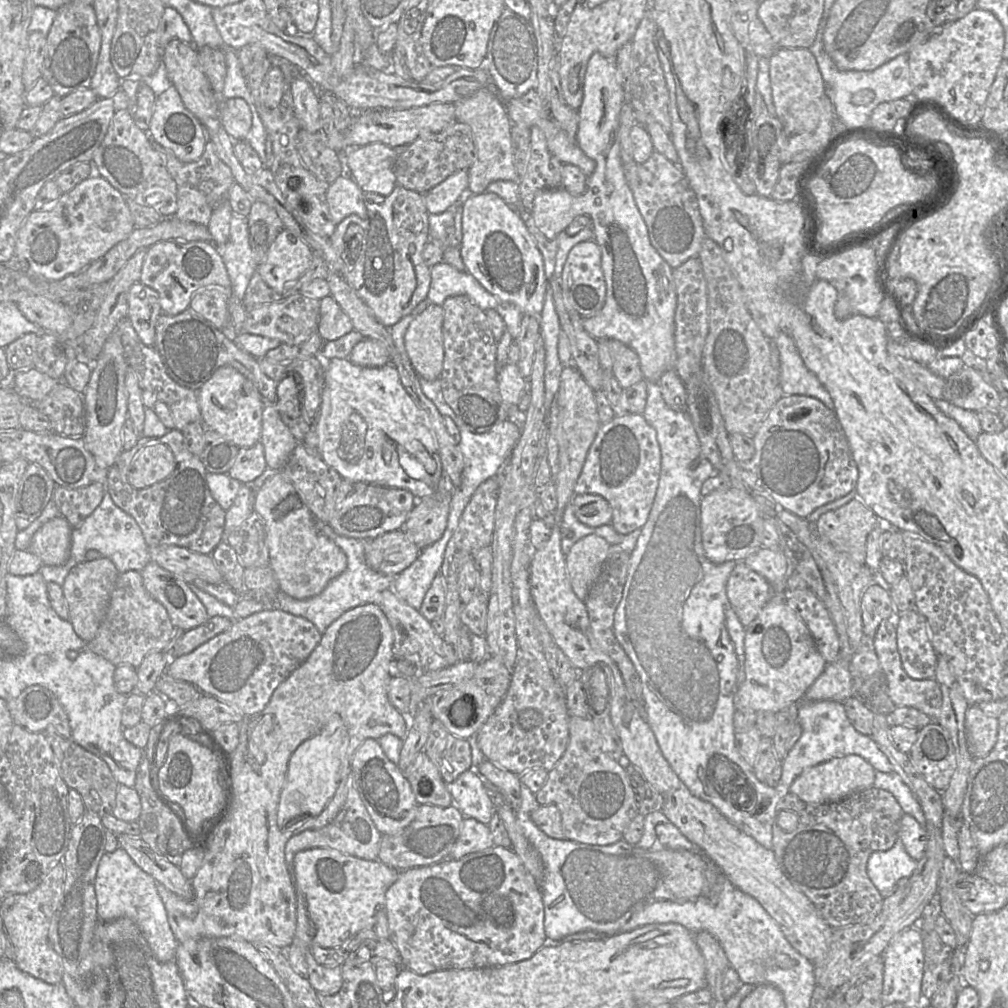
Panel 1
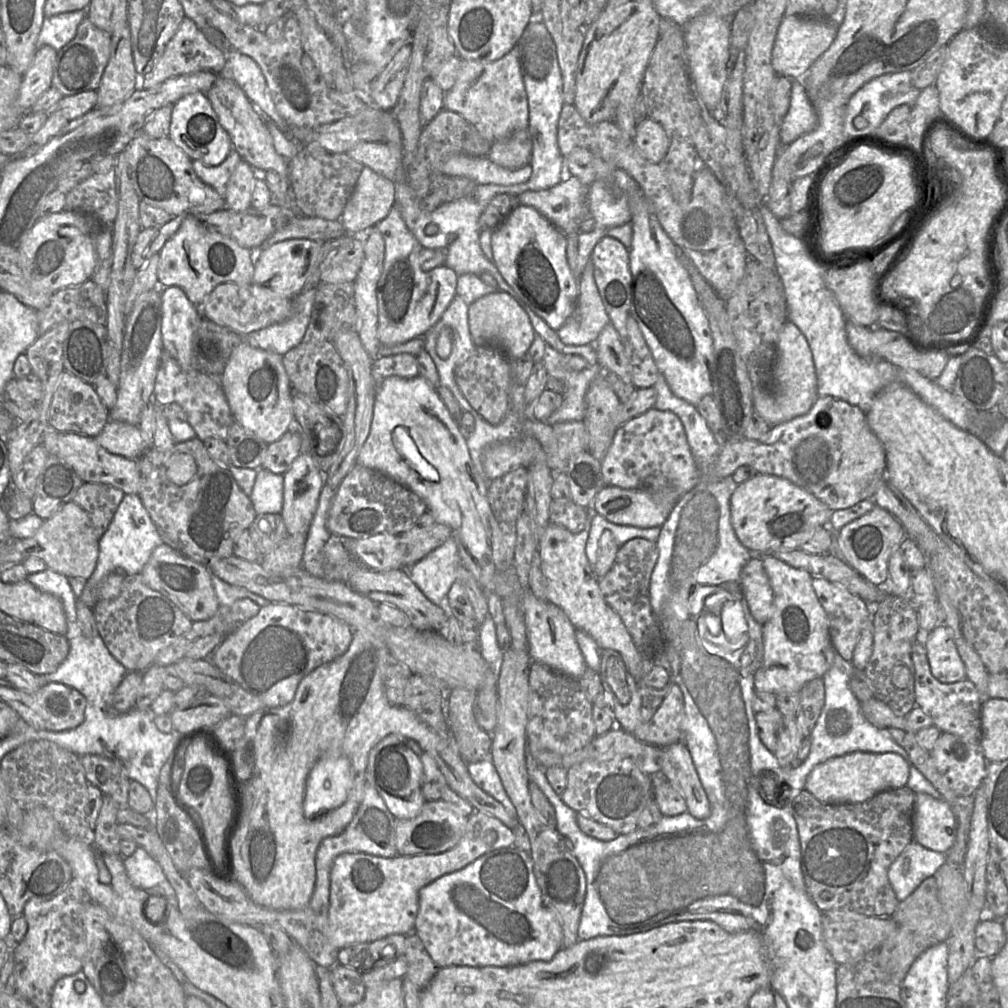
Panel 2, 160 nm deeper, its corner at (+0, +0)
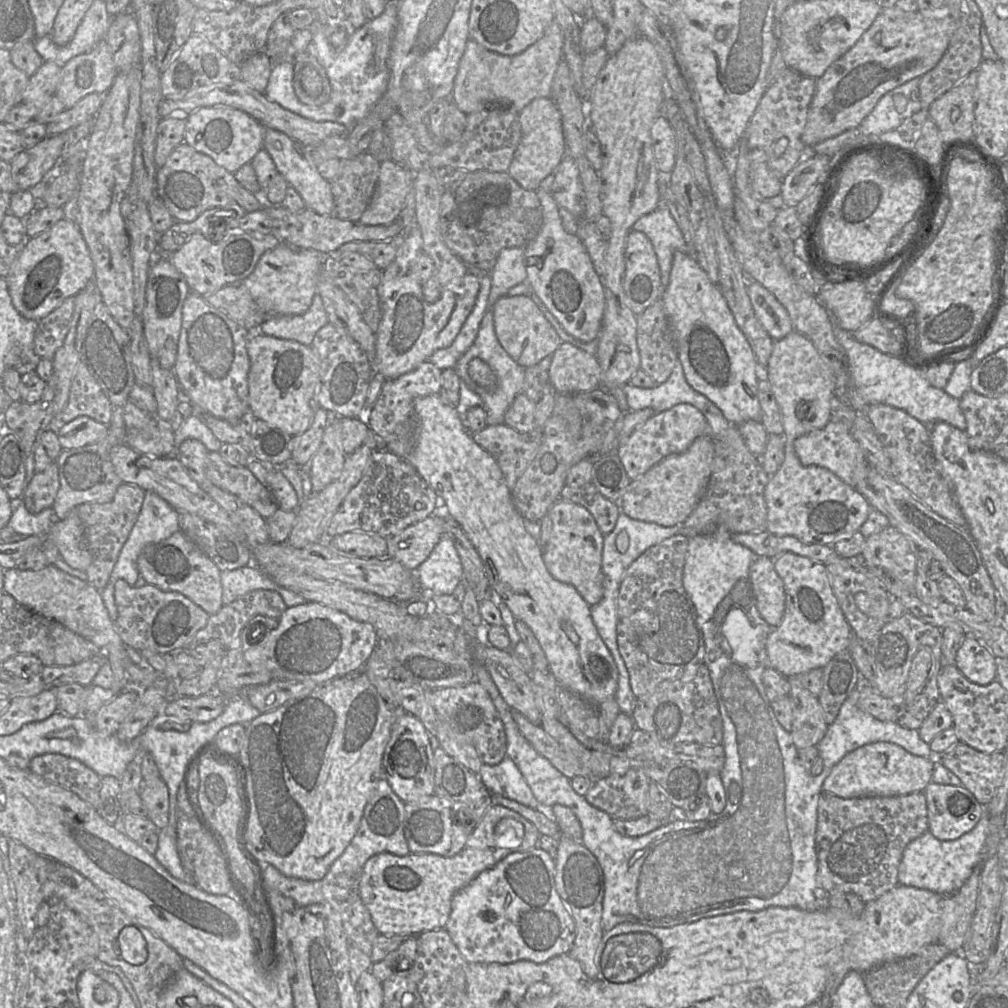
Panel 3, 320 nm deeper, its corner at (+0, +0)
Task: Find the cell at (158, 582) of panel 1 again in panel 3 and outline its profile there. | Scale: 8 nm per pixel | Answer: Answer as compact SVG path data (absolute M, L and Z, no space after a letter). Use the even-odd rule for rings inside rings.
M181 531L169 538L147 545L140 553L138 569L147 584L166 592L178 592L192 600L210 616L216 614L222 604L221 570Z

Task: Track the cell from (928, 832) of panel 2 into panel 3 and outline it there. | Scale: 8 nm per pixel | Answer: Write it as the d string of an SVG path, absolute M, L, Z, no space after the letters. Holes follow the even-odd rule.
M929 783L923 791L926 797L928 831L938 840L956 840L971 831L985 815L985 806L962 785L951 786Z

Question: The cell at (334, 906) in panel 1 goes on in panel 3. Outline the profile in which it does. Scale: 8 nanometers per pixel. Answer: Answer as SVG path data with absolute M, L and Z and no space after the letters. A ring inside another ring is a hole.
M500 805L487 809L464 848L454 856L409 854L399 857L380 853L364 865L360 896L380 935L418 936L443 929L449 919L453 896L481 872L494 867L507 855L537 848L541 834L518 813Z

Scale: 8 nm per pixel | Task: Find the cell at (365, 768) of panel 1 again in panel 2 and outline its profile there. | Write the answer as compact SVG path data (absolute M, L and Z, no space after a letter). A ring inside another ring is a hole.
M400 734L384 737L370 750L366 769L366 782L374 786L397 820L414 818L426 801L421 789L423 766L420 757L407 746L407 740Z

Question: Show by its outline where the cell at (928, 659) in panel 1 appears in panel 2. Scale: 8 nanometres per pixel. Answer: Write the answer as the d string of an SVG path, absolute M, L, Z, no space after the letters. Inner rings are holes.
M938 626L929 633L924 644L932 675L942 683L966 679L965 665L954 641L954 632L948 626Z

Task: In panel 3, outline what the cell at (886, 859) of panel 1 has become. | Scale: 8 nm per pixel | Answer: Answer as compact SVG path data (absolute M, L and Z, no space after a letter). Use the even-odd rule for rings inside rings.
M986 813L971 831L956 840L938 840L926 831L905 847L898 868L898 884L939 894L953 894L988 857L997 852L1003 835L1003 815L991 817Z

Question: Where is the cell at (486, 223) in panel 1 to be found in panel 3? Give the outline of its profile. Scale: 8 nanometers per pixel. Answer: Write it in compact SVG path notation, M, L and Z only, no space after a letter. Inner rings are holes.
M544 190L536 192L542 207L543 223L537 237L524 248L525 283L568 334L583 342L597 341L606 305L601 279L579 237L564 229L558 204Z

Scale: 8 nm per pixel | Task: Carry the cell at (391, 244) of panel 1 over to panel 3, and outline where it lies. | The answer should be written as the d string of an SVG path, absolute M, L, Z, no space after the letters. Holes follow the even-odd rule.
M410 273L404 274L402 276L398 276L398 274L387 274L383 275L381 279L381 283L379 286L379 295L381 299L381 309L382 309L382 317L381 317L381 322L379 325L378 330L375 332L376 334L376 343L375 343L375 359L374 359L374 364L377 365L377 369L379 372L384 376L385 380L388 379L396 379L399 376L406 374L412 370L414 370L416 367L418 367L421 363L425 361L429 361L430 356L437 350L446 348L450 346L457 335L459 334L463 324L465 323L466 319L472 312L475 302L480 290L480 284L481 284L481 279L483 276L489 275L489 273L484 273L484 274L473 274L473 273L467 273L463 277L454 280L452 283L450 283L442 292L440 298L436 302L428 302L423 294L423 289L422 289L422 283L419 282L415 277L413 277Z

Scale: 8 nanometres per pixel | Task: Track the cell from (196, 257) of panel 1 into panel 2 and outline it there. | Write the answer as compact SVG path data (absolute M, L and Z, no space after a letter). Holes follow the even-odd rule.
M187 216L158 254L158 285L181 288L195 305L201 304L221 283L251 284L256 262L252 249L242 247L236 241L205 226L202 216Z

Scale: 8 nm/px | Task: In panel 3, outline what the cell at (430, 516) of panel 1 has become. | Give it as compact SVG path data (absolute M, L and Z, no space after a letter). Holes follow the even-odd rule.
M435 511L434 514L411 524L400 533L388 537L388 557L414 573L428 558L440 539L447 535L442 515Z

